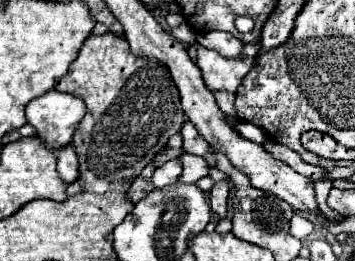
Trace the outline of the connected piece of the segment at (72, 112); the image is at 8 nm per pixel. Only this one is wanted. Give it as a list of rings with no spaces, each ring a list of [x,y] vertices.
[[[49,90],[33,98],[27,108],[27,122],[37,130],[41,144],[57,154],[61,148],[69,146],[75,128],[85,116],[85,102],[75,94],[65,94],[59,90]]]

